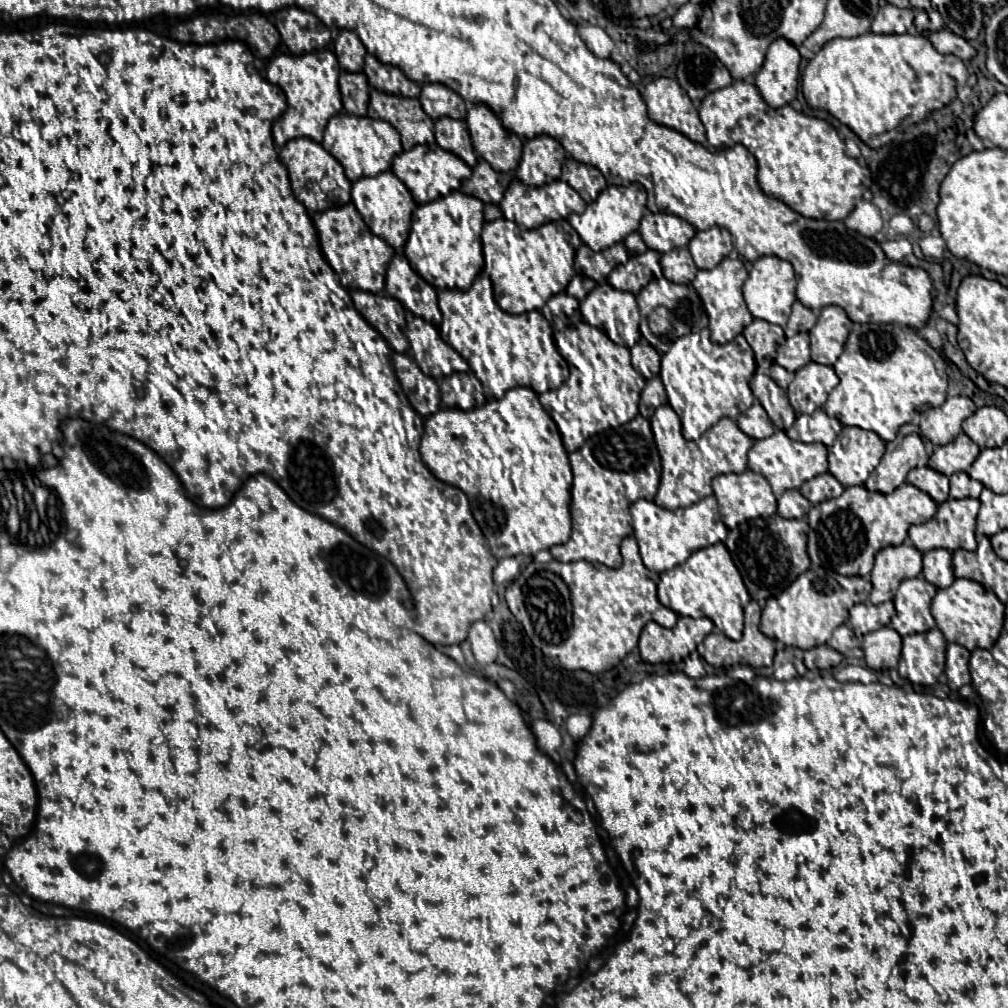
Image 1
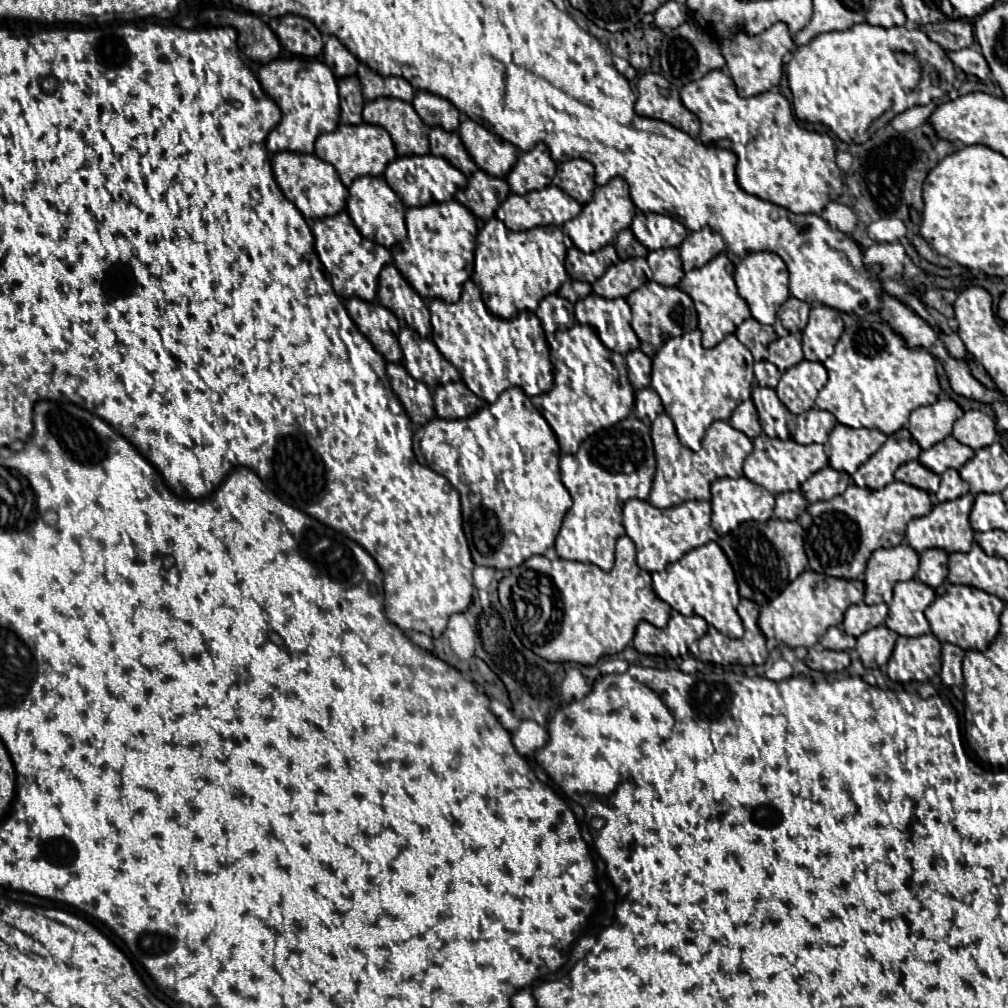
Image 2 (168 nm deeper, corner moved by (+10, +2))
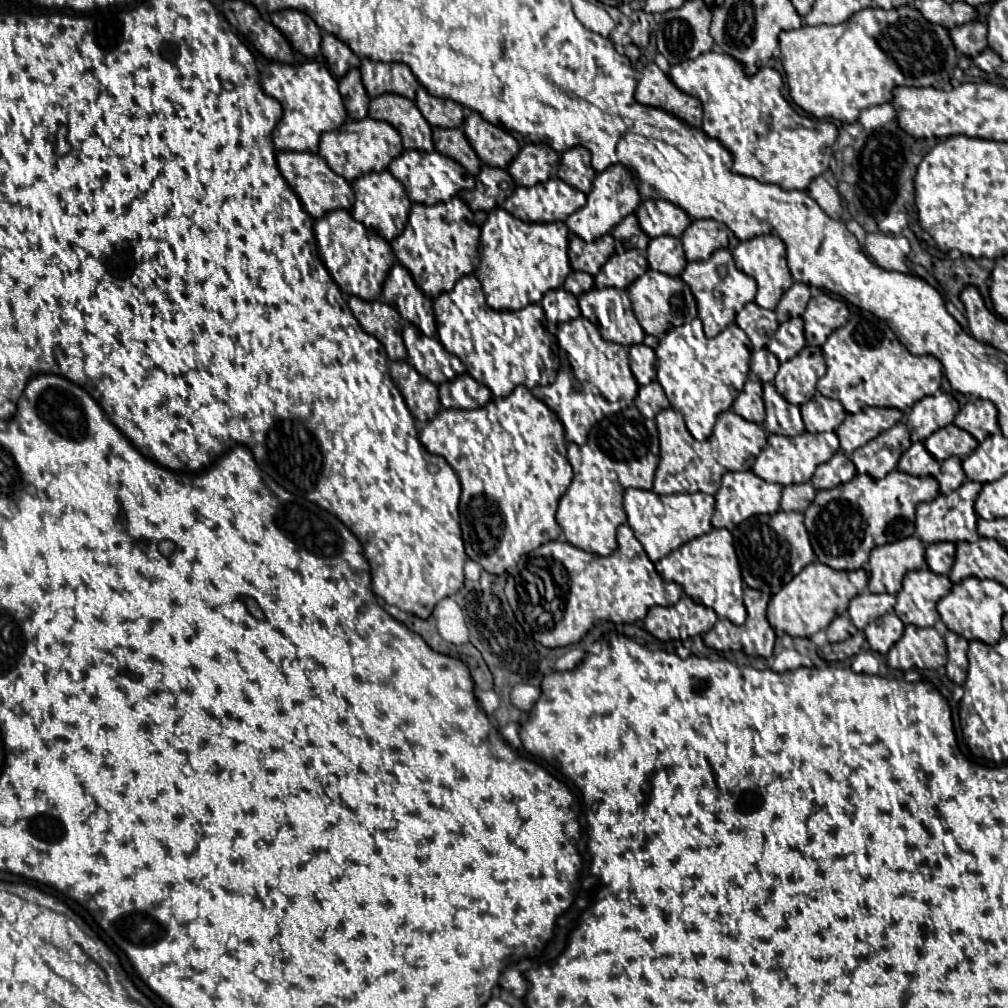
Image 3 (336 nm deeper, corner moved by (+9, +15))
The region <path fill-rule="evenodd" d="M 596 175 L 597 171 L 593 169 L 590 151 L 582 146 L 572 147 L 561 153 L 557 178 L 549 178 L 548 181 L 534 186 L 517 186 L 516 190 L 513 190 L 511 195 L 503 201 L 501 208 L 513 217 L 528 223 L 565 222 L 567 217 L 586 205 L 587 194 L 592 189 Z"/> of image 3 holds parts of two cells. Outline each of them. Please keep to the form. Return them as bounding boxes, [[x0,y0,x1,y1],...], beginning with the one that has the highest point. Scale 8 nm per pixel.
[[557,146,597,194],[501,178,587,223]]

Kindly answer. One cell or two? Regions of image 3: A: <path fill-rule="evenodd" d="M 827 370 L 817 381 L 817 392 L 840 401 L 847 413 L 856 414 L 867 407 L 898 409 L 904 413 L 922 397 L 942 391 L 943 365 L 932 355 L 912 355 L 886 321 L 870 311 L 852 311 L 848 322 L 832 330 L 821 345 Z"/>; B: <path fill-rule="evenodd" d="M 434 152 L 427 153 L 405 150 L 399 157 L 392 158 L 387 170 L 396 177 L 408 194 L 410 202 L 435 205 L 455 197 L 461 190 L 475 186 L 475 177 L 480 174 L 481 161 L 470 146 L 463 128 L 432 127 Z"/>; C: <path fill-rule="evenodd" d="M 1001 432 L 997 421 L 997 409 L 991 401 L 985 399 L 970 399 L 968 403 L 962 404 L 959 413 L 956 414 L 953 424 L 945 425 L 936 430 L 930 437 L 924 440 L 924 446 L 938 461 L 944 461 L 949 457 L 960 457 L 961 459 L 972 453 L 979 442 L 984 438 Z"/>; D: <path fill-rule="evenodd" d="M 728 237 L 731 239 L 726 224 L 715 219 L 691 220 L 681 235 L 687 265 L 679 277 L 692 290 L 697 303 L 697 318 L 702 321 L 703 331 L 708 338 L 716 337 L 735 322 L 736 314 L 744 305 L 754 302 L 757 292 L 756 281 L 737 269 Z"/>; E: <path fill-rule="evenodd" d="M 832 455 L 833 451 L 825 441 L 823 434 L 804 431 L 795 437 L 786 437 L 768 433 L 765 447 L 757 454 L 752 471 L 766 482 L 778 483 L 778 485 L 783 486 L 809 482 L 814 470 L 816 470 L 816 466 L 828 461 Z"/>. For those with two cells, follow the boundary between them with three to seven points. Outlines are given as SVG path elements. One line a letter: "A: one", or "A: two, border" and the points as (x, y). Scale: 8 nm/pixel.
A: one
B: two, border (435, 151), (457, 161), (474, 177)
C: two, border (953, 424), (963, 428), (979, 441)
D: two, border (729, 248), (717, 248), (705, 259), (687, 262)
E: one

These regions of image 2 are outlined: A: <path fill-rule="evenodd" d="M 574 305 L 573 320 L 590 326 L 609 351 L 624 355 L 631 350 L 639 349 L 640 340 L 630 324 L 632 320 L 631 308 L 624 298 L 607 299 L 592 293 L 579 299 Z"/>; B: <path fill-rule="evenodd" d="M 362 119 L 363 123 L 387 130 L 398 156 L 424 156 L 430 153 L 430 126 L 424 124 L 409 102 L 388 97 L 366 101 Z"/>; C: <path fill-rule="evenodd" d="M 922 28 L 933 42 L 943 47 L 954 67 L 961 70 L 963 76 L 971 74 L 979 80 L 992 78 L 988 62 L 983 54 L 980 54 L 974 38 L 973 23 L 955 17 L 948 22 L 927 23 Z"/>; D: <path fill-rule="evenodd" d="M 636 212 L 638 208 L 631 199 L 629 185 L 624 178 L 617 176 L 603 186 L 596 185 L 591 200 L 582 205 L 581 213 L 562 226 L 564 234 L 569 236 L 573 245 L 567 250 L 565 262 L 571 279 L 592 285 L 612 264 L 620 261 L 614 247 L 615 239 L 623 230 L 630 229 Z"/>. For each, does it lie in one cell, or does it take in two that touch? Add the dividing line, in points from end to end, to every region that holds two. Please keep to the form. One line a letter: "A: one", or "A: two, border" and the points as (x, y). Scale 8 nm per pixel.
A: one
B: one
C: two, border (976, 46), (963, 47), (948, 53)
D: two, border (613, 245), (608, 244), (597, 251), (589, 253), (573, 246)

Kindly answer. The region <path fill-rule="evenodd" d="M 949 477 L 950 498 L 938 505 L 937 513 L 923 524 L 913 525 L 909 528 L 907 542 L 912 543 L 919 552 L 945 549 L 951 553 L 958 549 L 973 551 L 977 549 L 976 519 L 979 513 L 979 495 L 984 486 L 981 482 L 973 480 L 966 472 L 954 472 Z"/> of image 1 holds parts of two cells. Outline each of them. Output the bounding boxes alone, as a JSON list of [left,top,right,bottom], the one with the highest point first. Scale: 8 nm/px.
[[949,472,984,499],[907,498,980,553]]

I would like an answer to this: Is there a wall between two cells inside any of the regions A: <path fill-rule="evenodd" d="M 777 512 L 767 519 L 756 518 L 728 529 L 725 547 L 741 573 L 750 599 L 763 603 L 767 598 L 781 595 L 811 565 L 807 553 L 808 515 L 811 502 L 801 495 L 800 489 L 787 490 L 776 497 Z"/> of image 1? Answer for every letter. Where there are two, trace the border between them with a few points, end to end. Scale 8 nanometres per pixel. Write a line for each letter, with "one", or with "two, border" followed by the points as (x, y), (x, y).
A: two, border (776, 513), (788, 518), (804, 518)

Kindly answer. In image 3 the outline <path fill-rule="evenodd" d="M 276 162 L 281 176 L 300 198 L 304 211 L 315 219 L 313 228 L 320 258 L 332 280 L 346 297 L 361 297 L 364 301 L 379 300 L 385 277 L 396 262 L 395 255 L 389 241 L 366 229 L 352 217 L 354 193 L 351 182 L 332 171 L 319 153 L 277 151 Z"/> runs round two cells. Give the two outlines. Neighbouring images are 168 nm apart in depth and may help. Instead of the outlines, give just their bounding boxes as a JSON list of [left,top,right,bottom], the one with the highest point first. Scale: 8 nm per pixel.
[[276,150,354,219],[313,209,396,301]]

